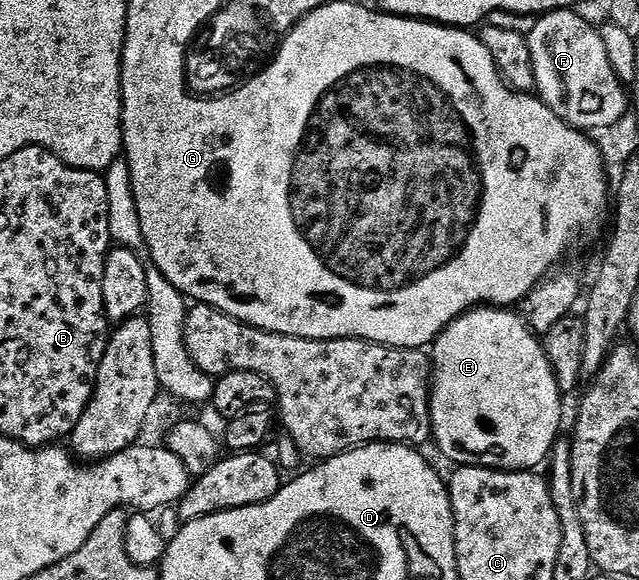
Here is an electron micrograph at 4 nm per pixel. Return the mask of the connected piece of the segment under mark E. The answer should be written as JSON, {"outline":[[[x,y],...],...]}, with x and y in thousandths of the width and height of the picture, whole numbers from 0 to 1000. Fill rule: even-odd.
{"outline":[[[745,528],[718,545],[696,567],[678,595],[678,633],[674,638],[674,750],[690,776],[718,803],[745,807],[781,807],[787,814],[823,814],[842,809],[850,791],[864,784],[876,757],[875,736],[881,731],[881,690],[848,584],[831,571],[811,536],[793,528]]]}

